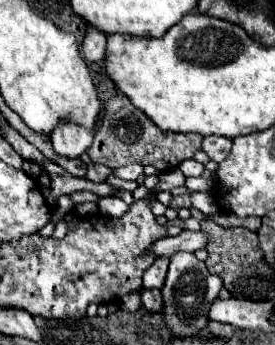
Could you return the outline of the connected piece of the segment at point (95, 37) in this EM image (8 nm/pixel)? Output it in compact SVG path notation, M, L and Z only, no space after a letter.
M89 28L83 40L83 56L91 62L99 62L105 56L105 46L107 46L107 34L103 34L97 28Z

